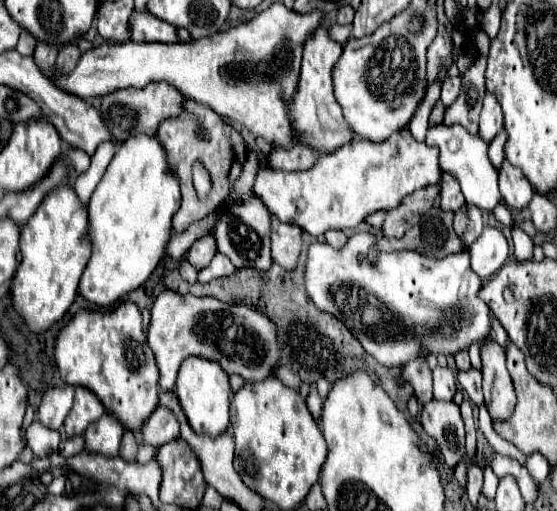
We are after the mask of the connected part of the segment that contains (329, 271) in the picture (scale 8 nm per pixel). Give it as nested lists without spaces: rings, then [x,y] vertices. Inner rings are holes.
[[[360,233],[349,238],[344,249],[336,251],[328,243],[314,241],[306,257],[304,287],[318,309],[334,315],[336,319],[352,327],[362,347],[378,363],[386,367],[400,367],[406,361],[414,359],[420,347],[428,347],[434,355],[456,353],[458,349],[468,349],[472,341],[480,343],[486,335],[490,335],[490,309],[476,297],[482,281],[472,271],[470,253],[466,249],[440,261],[426,259],[424,255],[418,255],[418,251],[380,251],[376,255],[376,263],[372,263],[368,261],[368,251],[374,242],[374,235]],[[352,285],[360,287],[360,291],[356,291],[356,301],[360,301],[362,293],[366,291],[374,295],[386,311],[396,315],[400,323],[404,323],[402,339],[378,339],[374,329],[364,327],[362,323],[362,329],[358,329],[358,321],[350,317],[350,311],[344,311],[348,303],[348,287]]]

